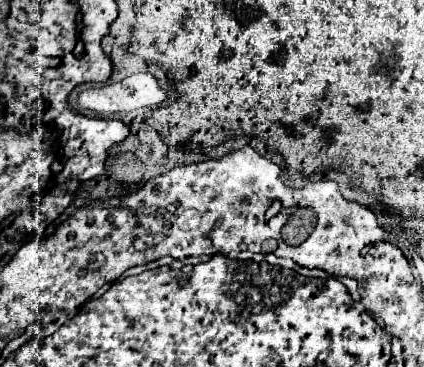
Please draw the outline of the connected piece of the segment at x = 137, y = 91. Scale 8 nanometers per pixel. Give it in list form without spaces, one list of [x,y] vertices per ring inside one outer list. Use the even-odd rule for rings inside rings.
[[[132,74],[122,82],[82,92],[78,102],[82,108],[94,110],[98,114],[116,114],[158,106],[166,98],[168,94],[160,88],[152,74]]]

